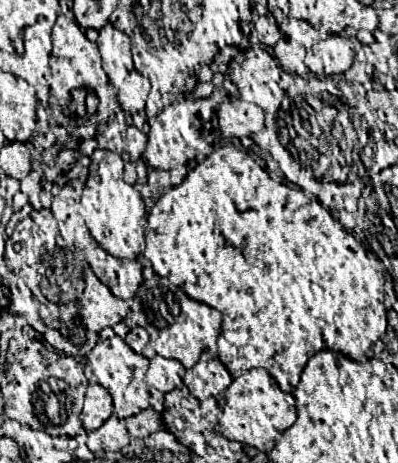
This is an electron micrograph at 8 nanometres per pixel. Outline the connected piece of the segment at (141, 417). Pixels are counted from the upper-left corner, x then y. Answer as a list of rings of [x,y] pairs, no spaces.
[[[146,408],[146,410],[142,410],[140,414],[122,420],[122,424],[126,426],[126,430],[128,430],[128,434],[130,434],[132,438],[146,438],[146,436],[150,436],[154,430],[158,430],[158,426],[160,426],[158,414],[156,414],[152,408]]]

